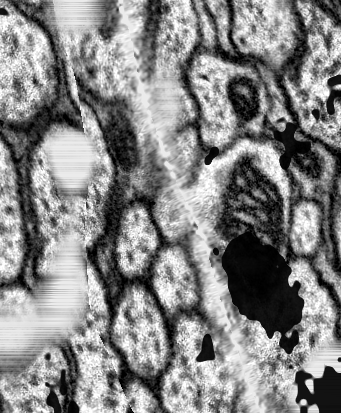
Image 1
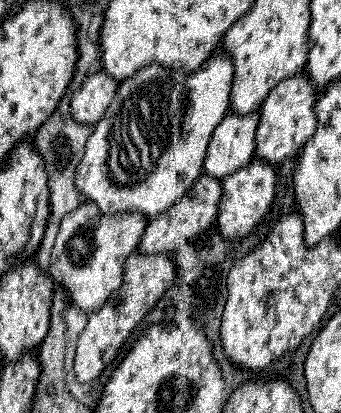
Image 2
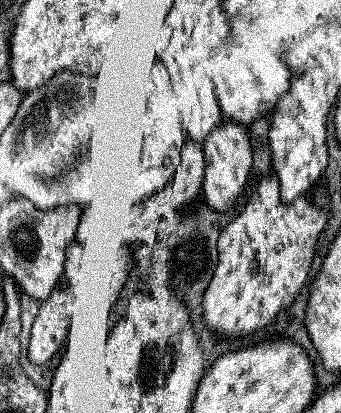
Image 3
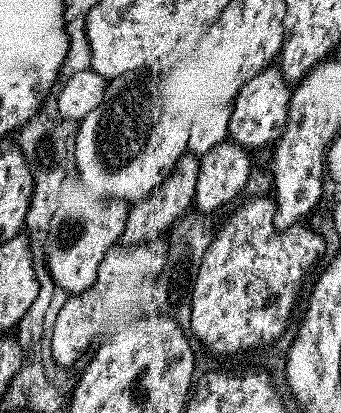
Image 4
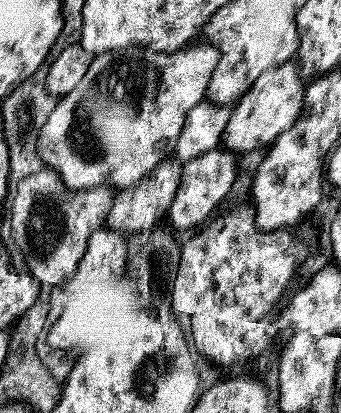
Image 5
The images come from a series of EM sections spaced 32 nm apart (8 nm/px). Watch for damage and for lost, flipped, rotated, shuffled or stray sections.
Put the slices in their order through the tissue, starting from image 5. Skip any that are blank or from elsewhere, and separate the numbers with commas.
5, 3, 2, 1, 4

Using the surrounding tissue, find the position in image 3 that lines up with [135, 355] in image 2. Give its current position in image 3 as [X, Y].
[109, 345]

